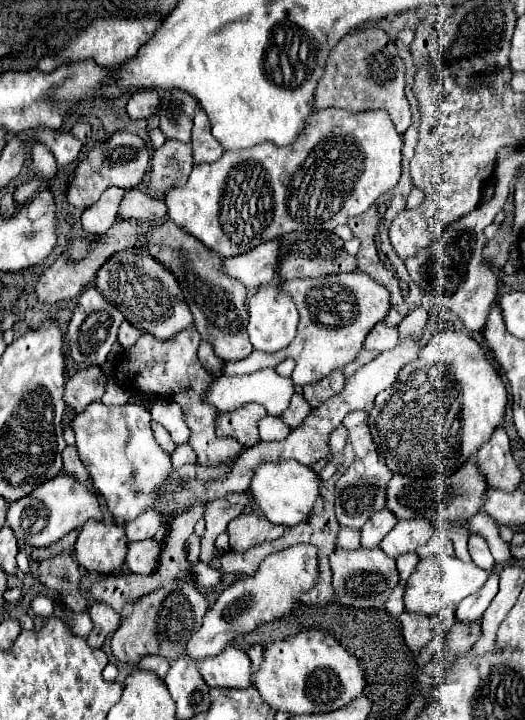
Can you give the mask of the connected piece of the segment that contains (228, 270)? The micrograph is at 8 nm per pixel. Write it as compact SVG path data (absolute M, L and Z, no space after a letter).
M271 240L259 244L251 252L223 258L221 270L229 278L239 280L251 290L263 284L271 284L277 278L277 266L279 266L279 244L277 240Z

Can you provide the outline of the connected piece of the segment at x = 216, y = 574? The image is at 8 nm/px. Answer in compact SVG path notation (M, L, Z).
M203 562L193 564L193 566L191 566L191 572L193 572L195 582L197 582L199 586L207 588L207 590L215 588L215 586L221 582L221 572L215 570L215 568L211 568L211 566L207 566L207 564L203 564Z

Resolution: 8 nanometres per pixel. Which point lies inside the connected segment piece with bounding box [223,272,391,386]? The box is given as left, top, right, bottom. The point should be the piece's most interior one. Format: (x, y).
(337, 311)

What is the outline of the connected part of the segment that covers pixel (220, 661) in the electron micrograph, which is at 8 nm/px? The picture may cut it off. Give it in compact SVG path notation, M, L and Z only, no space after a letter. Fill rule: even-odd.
M225 648L217 656L197 660L199 672L211 688L249 688L251 660L243 648Z

